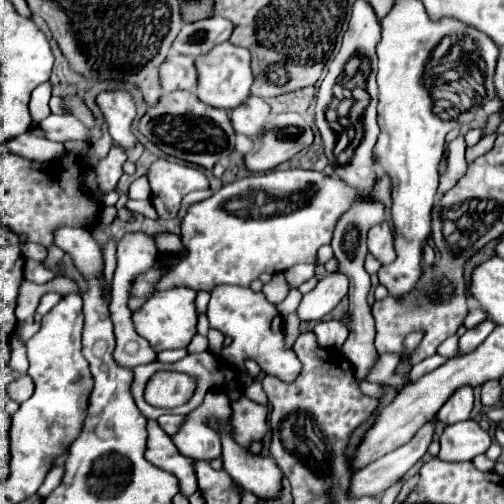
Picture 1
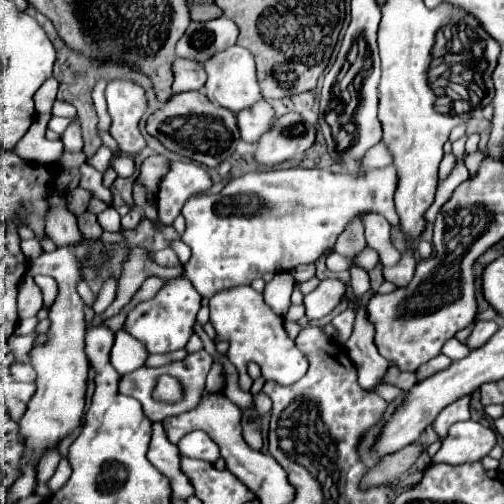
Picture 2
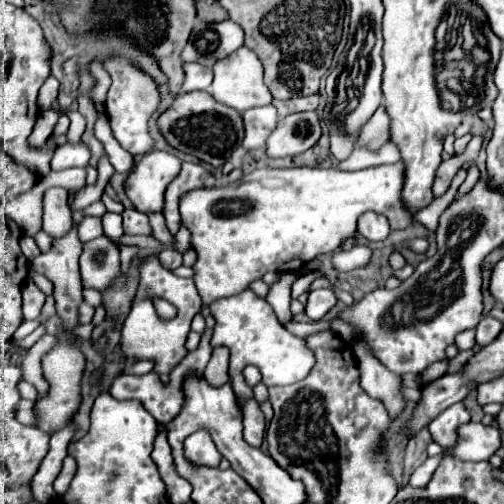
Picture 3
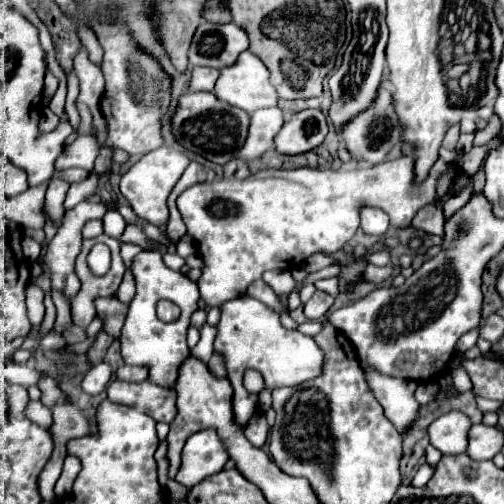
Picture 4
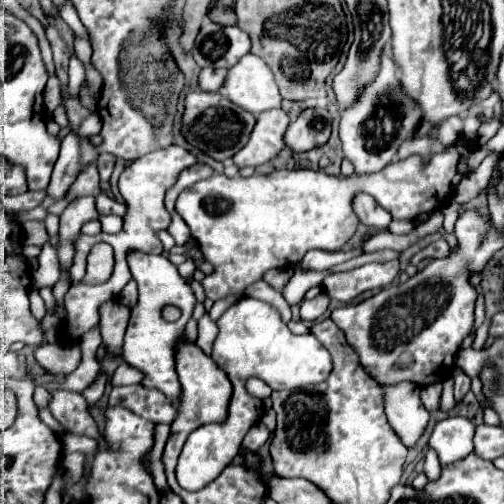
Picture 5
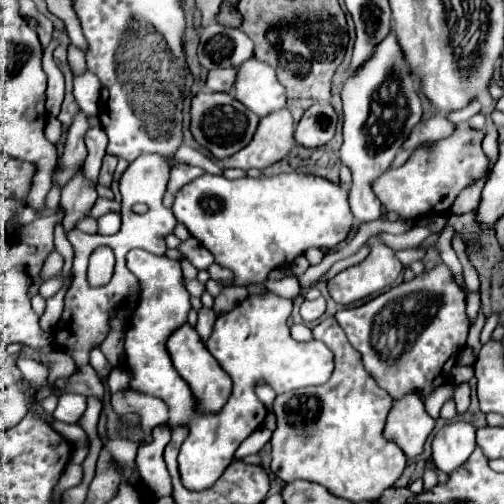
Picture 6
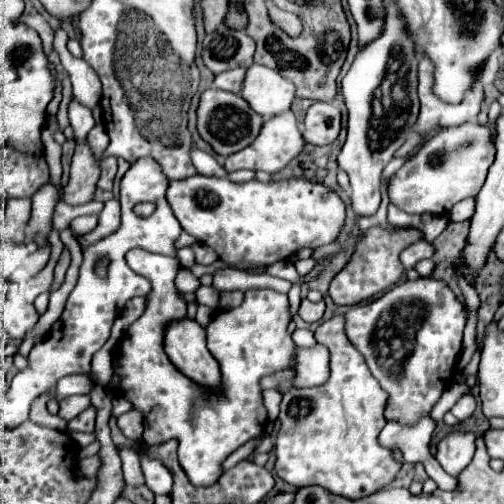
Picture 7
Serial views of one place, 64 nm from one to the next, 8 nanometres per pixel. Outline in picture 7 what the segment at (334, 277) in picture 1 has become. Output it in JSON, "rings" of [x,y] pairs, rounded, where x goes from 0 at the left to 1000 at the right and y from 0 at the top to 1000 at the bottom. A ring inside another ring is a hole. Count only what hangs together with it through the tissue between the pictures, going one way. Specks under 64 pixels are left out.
{"rings":[[[599,591],[595,611],[591,611],[591,627],[603,639],[631,639],[643,623],[643,599],[615,599],[611,591]]]}

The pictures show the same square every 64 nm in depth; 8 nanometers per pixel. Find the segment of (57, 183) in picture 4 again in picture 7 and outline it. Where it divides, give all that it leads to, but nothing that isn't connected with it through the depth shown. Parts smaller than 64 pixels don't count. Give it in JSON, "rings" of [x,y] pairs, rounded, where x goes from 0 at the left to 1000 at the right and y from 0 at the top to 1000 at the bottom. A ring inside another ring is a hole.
{"rings":[[[143,194],[143,202],[135,206],[135,234],[139,246],[147,254],[151,278],[163,278],[167,270],[175,270],[175,262],[187,254],[187,234],[183,234],[183,218],[163,210],[151,194]]]}

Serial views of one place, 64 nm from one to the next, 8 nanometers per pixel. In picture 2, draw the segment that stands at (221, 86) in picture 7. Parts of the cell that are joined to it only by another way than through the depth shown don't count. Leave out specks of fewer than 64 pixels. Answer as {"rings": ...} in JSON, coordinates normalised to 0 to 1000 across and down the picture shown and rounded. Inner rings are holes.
{"rings":[[[353,115],[345,123],[345,183],[373,183],[373,179],[401,179],[409,159],[405,131],[385,119]]]}

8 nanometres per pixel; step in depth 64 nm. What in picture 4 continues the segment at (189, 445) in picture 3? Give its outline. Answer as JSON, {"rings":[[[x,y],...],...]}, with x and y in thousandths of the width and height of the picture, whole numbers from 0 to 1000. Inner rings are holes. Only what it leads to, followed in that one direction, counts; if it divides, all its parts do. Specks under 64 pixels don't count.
{"rings":[[[425,849],[397,853],[369,873],[361,897],[361,925],[349,940],[357,960],[385,968],[413,944],[437,937],[452,917],[452,897]]]}

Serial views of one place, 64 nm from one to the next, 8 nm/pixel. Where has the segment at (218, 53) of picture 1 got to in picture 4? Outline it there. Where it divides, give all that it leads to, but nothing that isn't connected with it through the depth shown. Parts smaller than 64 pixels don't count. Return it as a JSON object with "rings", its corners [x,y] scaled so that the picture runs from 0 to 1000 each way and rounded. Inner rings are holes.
{"rings":[[[496,99],[480,103],[464,131],[437,139],[425,187],[492,226],[552,206],[532,135]]]}

